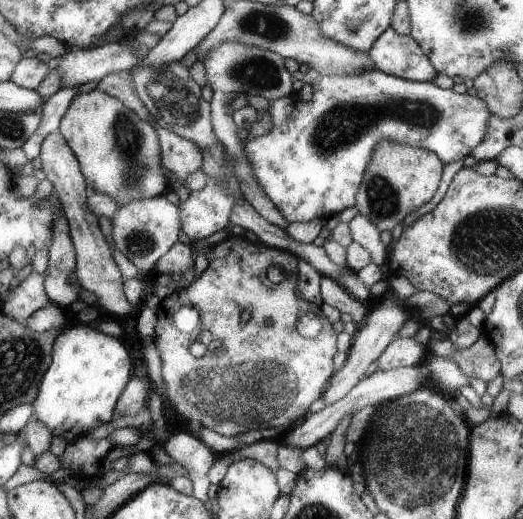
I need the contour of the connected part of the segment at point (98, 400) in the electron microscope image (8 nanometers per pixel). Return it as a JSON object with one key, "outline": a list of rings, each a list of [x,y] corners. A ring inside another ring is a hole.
{"outline":[[[71,321],[64,327],[58,339],[55,339],[51,357],[50,367],[38,387],[38,397],[31,403],[34,406],[33,418],[39,419],[47,429],[50,429],[52,437],[59,435],[71,444],[87,436],[95,427],[105,425],[107,421],[114,419],[115,407],[127,383],[130,383],[135,364],[119,338],[97,331],[94,325]]]}

